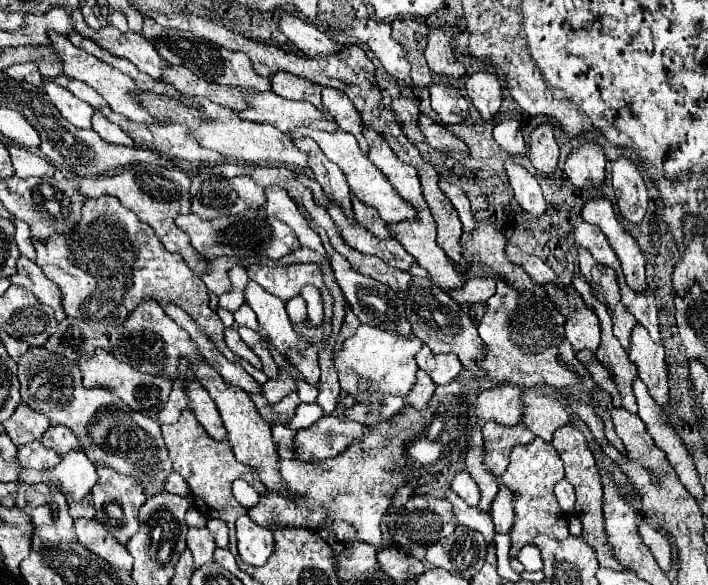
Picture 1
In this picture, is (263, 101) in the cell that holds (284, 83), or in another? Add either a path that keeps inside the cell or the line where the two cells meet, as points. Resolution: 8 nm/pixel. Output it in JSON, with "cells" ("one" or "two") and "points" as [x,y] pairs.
{"cells":"two","points":[[271,91],[281,96],[281,98],[286,98],[287,100],[311,102],[311,104],[313,104],[313,106],[316,106],[318,109],[324,109]]}

